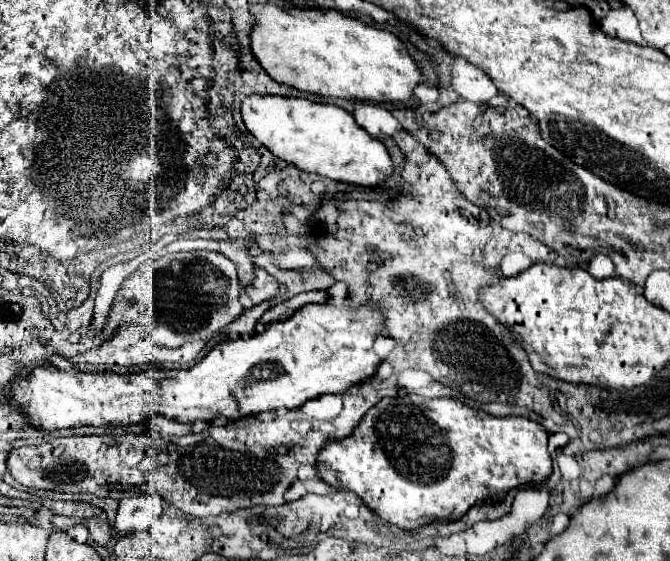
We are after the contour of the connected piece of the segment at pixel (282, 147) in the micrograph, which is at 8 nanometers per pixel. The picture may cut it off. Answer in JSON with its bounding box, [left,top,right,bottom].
[242,96,392,188]

